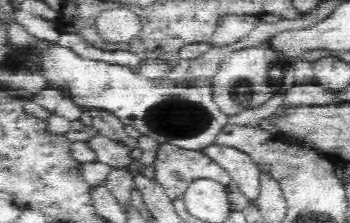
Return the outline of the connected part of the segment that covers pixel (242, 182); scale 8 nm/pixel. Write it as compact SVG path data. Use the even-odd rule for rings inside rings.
M217 144L203 149L204 155L223 168L236 185L249 206L257 206L261 193L262 174L259 167L242 151Z

